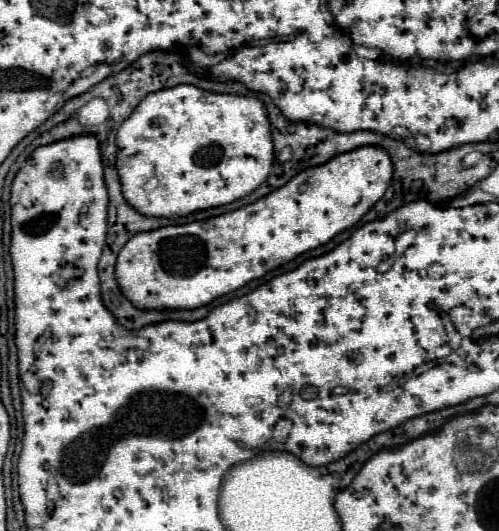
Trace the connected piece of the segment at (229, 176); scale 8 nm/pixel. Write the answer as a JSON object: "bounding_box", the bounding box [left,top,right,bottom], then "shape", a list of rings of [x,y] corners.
{"bounding_box":[115,85,275,217],"shape":[[[177,85],[177,87],[169,87],[165,91],[155,91],[153,95],[147,95],[137,105],[137,111],[133,111],[133,115],[129,115],[129,119],[125,119],[125,123],[121,123],[115,141],[117,141],[117,149],[119,149],[117,151],[117,173],[121,175],[121,187],[125,191],[125,199],[129,199],[129,203],[133,203],[133,207],[139,213],[153,215],[153,217],[181,217],[181,215],[187,215],[187,213],[193,213],[199,209],[233,203],[241,197],[253,193],[261,183],[267,181],[271,167],[273,167],[273,159],[275,159],[271,121],[269,121],[265,103],[261,99],[247,97],[247,95],[235,95],[235,93],[211,93],[211,91],[193,87],[193,85]]]}

